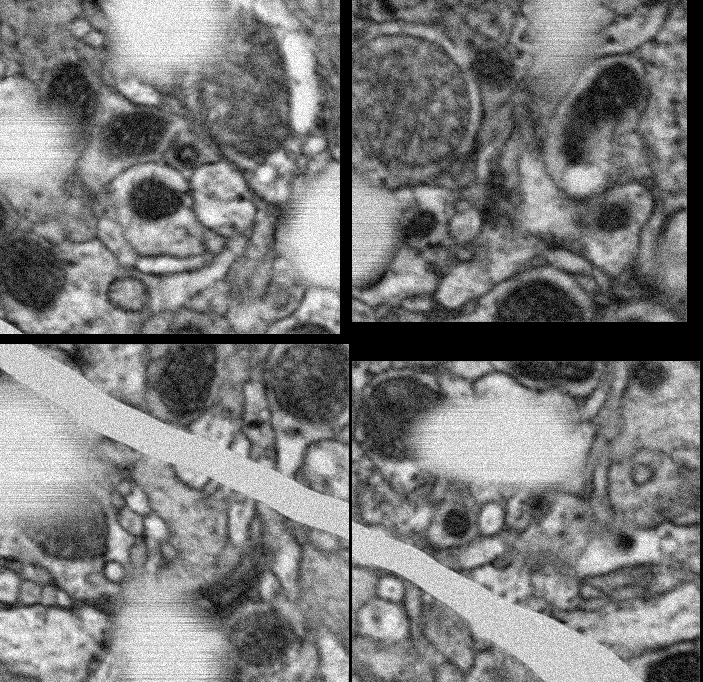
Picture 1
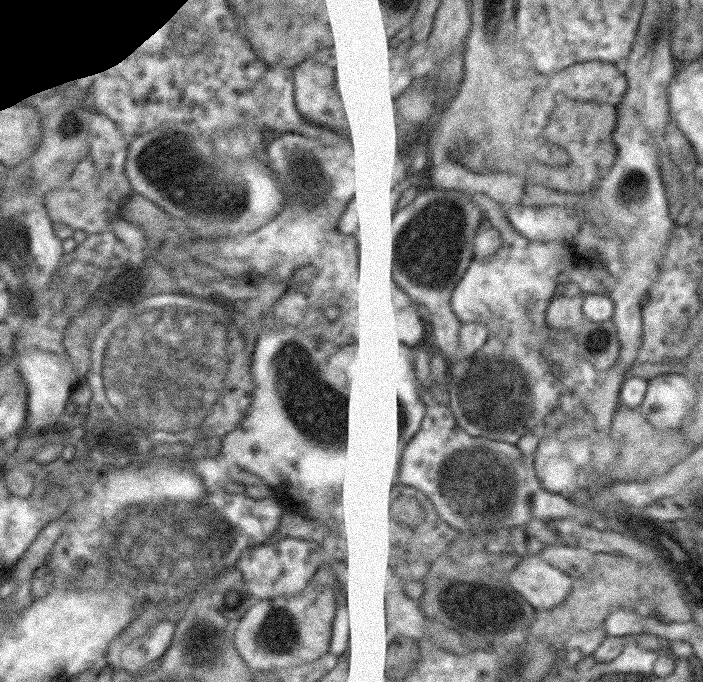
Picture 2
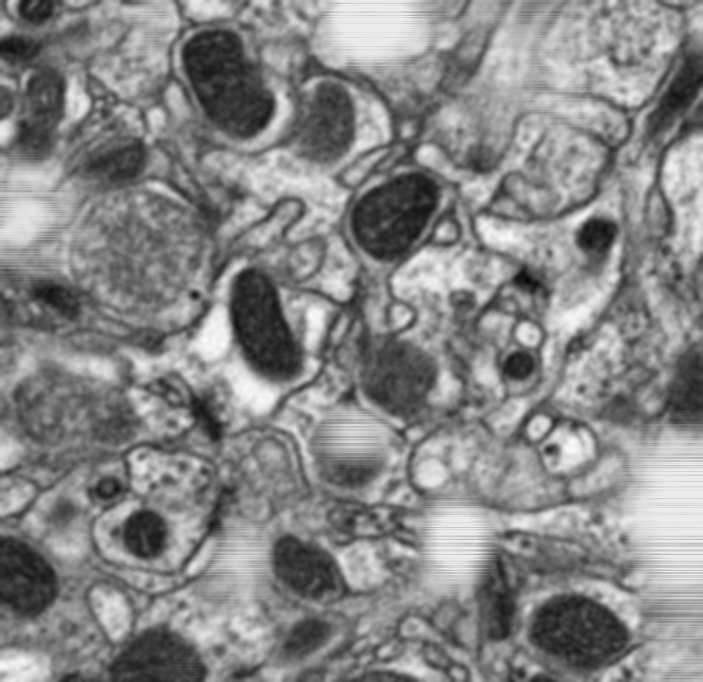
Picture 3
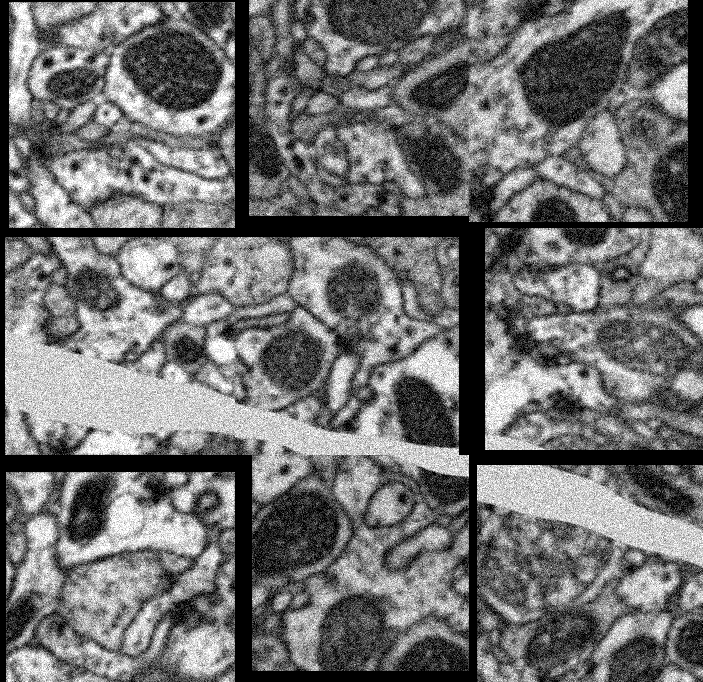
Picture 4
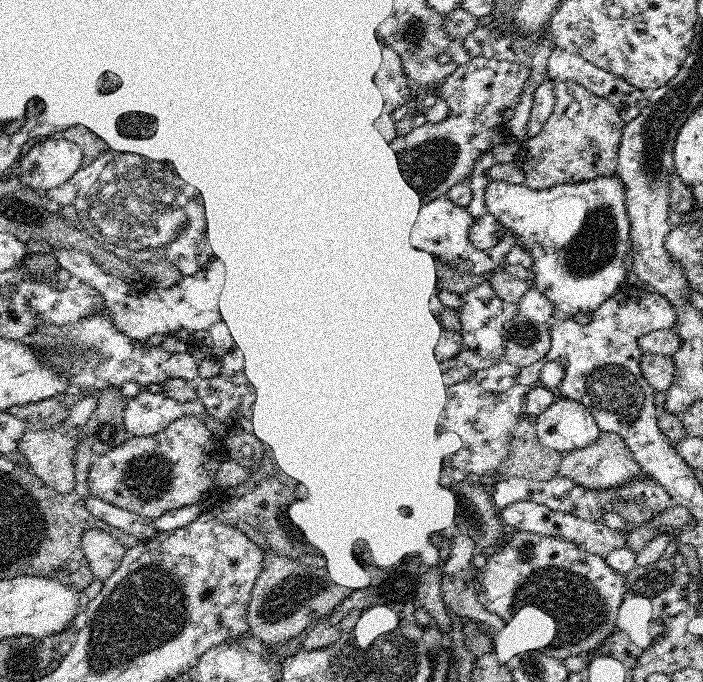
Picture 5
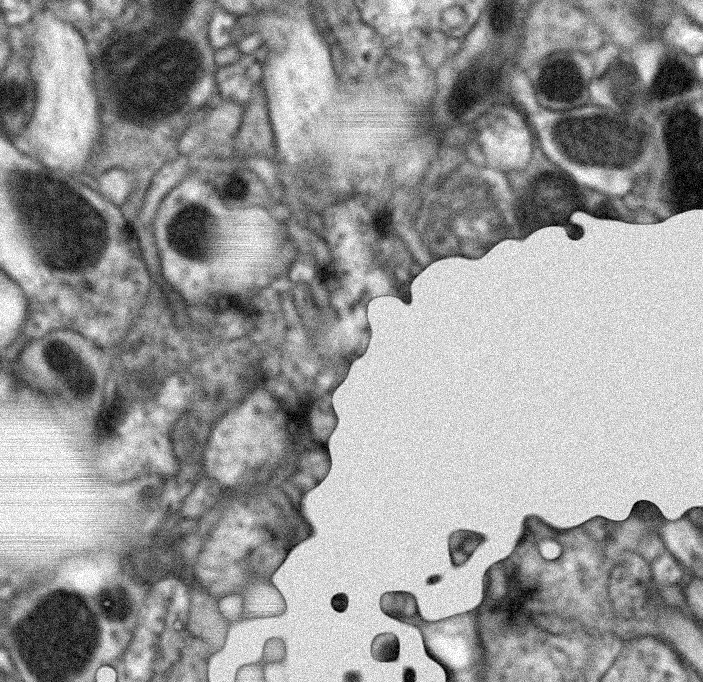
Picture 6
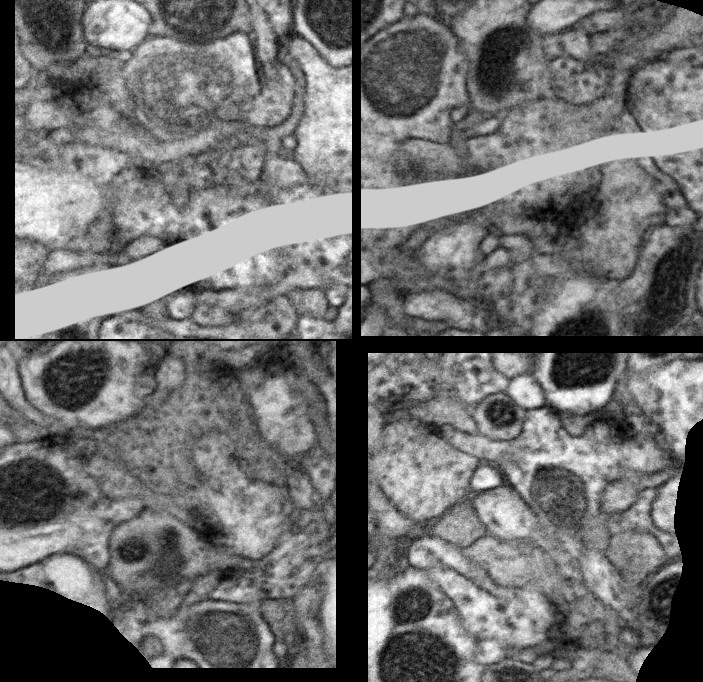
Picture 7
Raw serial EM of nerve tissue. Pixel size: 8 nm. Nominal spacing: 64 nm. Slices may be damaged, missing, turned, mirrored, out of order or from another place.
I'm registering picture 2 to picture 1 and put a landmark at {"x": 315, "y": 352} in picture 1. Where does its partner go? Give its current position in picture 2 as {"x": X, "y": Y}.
{"x": 453, "y": 483}

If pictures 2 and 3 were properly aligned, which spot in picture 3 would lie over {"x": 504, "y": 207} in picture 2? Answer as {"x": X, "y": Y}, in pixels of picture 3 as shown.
{"x": 471, "y": 205}

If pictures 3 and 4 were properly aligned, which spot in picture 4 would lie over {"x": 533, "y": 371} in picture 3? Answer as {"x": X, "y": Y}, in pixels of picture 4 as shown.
{"x": 174, "y": 343}

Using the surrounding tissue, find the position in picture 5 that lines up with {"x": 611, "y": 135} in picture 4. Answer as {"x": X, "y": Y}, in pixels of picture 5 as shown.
{"x": 94, "y": 562}

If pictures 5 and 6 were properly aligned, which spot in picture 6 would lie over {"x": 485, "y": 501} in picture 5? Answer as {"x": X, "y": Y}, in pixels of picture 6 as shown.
{"x": 167, "y": 567}

